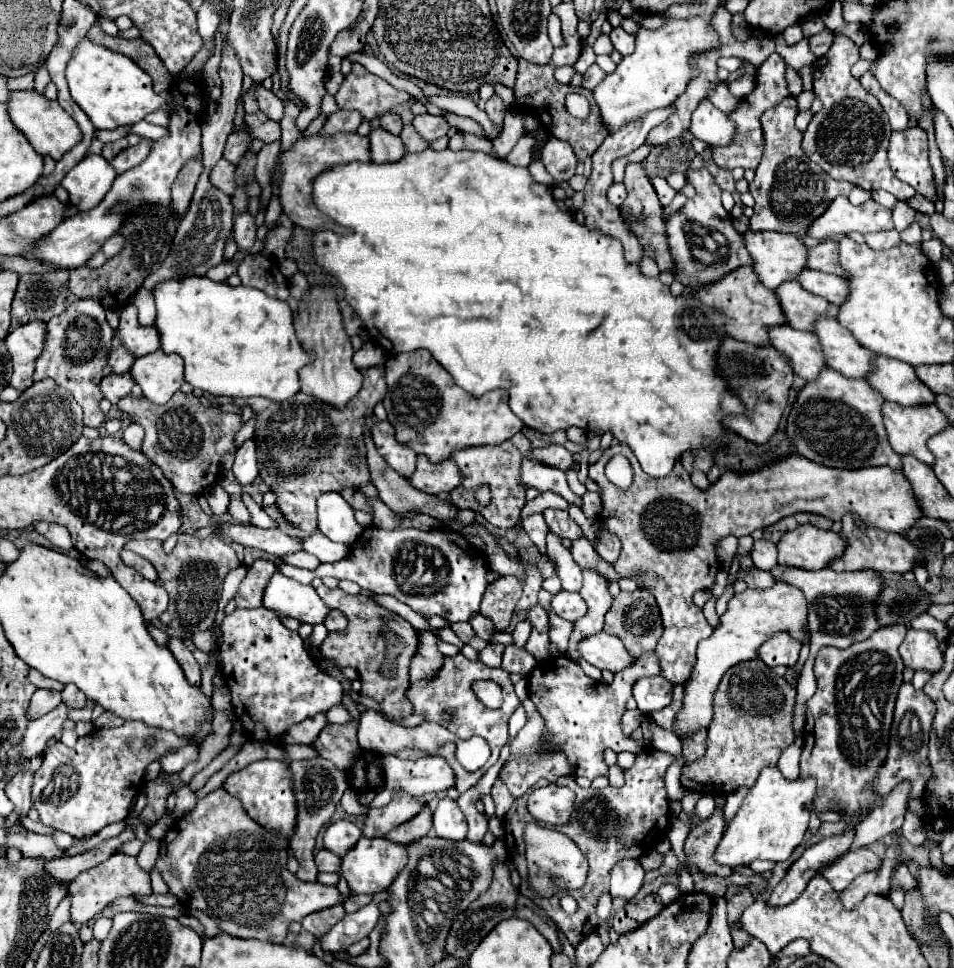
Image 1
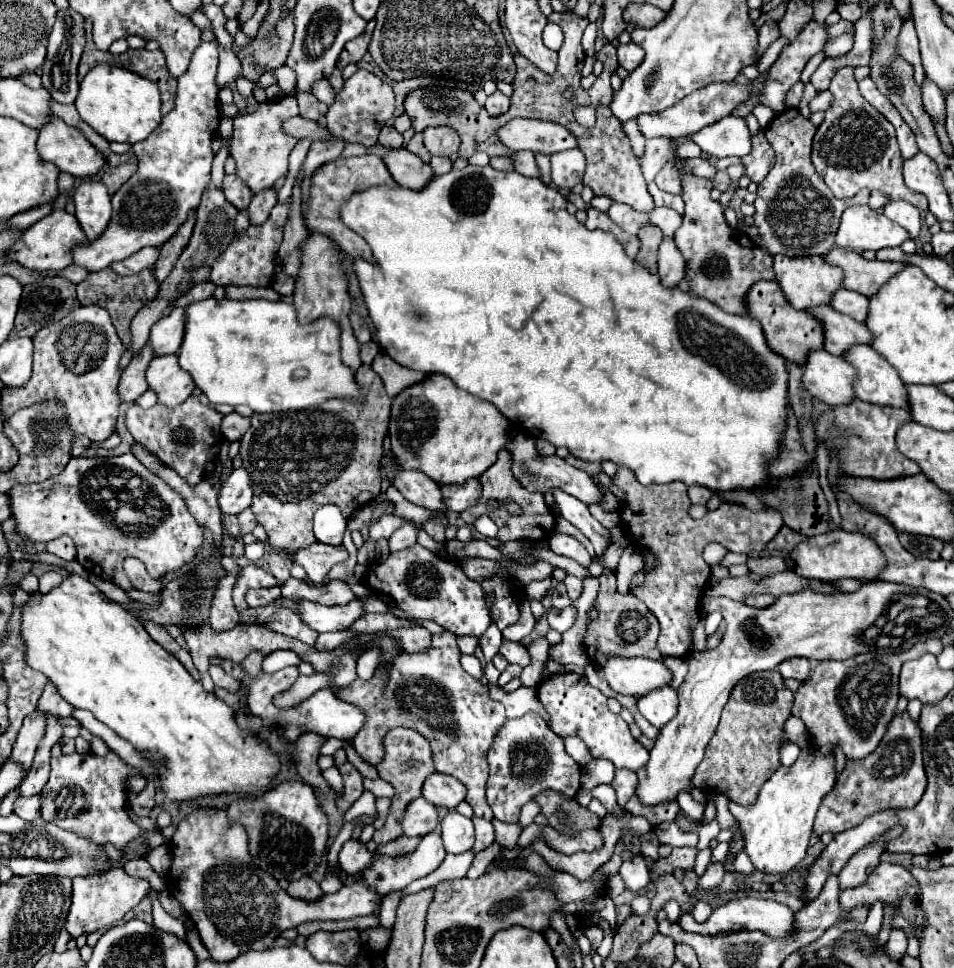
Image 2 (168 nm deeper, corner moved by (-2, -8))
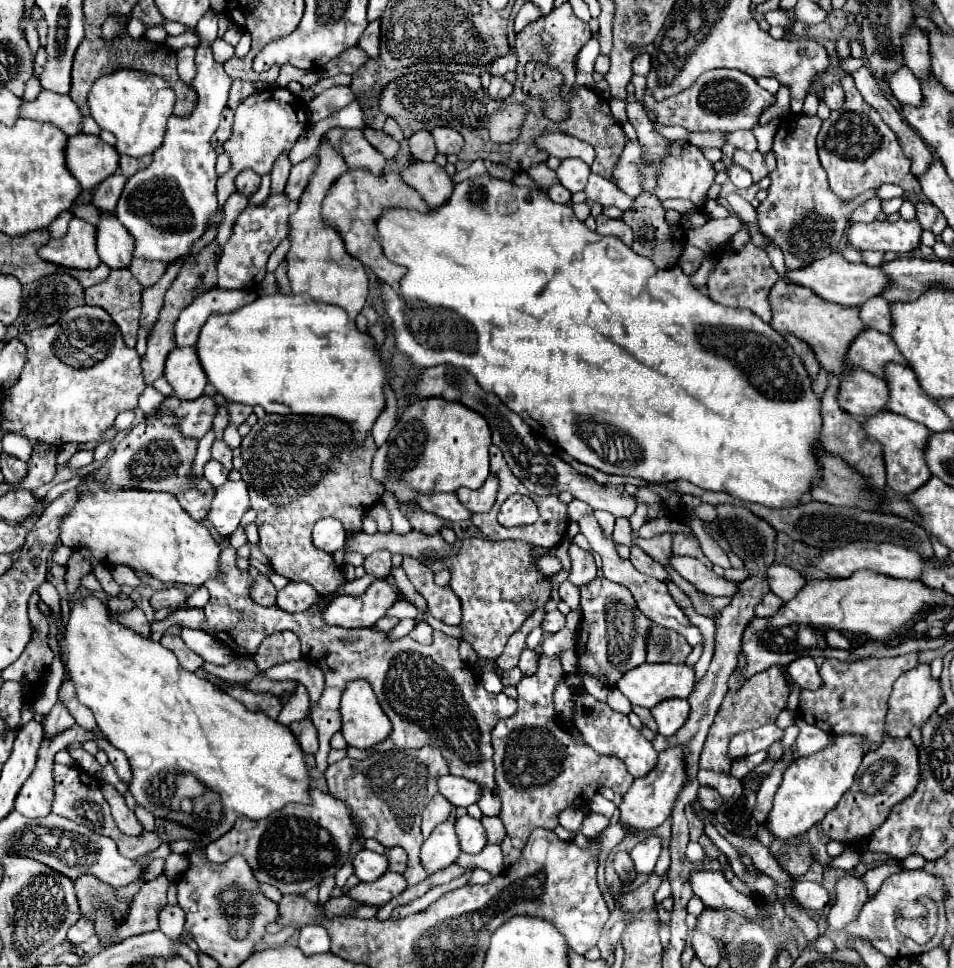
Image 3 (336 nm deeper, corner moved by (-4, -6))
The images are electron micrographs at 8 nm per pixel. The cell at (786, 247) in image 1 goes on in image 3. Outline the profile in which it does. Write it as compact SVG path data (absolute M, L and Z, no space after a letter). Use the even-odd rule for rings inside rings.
M831 253L829 257L813 261L811 265L807 265L799 271L789 271L787 275L797 285L813 289L819 297L823 297L831 303L847 305L847 307L863 305L865 301L869 301L869 297L877 297L889 287L889 275L881 267L869 267L865 263L849 263L839 253Z

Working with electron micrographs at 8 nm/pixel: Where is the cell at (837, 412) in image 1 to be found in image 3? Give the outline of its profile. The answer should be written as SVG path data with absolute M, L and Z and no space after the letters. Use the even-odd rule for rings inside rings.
M881 411L873 417L869 417L863 423L863 429L865 429L865 433L869 433L869 437L873 437L875 441L879 441L883 445L885 467L887 467L887 485L893 493L909 495L909 493L917 491L921 485L925 485L927 479L931 479L931 471L929 471L929 467L925 463L925 455L923 455L927 441L931 437L931 431L925 429L925 425L913 423L891 411Z

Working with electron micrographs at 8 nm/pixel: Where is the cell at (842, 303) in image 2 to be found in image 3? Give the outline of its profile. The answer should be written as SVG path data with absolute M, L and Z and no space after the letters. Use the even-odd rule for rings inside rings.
M873 297L861 309L861 321L869 329L877 329L881 333L891 333L893 327L893 317L891 317L891 303L885 301L883 297Z

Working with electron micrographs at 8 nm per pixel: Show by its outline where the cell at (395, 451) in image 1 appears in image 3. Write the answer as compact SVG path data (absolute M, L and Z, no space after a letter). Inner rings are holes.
M435 493L435 495L419 495L417 497L417 505L427 511L427 513L435 513L443 519L449 521L469 521L471 519L471 511L465 509L455 493Z

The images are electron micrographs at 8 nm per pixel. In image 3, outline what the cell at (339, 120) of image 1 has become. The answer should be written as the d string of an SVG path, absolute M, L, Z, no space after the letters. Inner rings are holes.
M313 157L291 167L291 175L289 175L289 181L287 181L285 191L283 191L289 197L289 201L297 201L301 197L315 167L317 167L317 159L313 159Z

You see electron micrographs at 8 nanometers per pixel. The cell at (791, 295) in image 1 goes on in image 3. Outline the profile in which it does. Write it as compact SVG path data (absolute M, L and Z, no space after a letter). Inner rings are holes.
M865 329L853 341L853 345L849 349L849 361L879 377L885 377L887 361L909 365L905 361L905 357L899 353L897 345L891 341L891 337L877 333L875 329Z

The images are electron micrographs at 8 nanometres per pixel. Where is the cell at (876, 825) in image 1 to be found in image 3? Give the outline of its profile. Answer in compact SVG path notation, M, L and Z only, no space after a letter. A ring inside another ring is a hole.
M845 875L843 879L837 881L837 889L835 889L835 905L831 907L829 913L829 929L831 931L843 931L847 923L855 921L857 913L861 911L861 905L865 905L867 901L867 891L863 887L863 881L853 877L853 875Z

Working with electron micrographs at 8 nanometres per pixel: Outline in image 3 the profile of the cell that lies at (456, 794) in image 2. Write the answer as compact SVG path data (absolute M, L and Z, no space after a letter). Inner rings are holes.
M445 775L441 781L437 781L439 793L449 799L455 807L469 807L481 799L481 787L475 781L455 777L455 775Z

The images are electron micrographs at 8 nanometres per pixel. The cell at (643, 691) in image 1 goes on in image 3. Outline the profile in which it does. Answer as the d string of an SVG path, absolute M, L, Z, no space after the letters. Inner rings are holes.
M665 699L665 701L657 703L651 709L651 713L653 713L653 717L659 725L659 733L665 735L665 737L671 737L687 721L689 703L683 701L683 699Z

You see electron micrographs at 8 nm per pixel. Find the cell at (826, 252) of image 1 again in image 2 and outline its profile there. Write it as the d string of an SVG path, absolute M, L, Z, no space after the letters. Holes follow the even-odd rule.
M833 247L823 259L843 269L843 287L857 291L865 297L875 295L891 275L903 269L903 263L891 263L879 259L867 261L857 251L843 249L843 247Z

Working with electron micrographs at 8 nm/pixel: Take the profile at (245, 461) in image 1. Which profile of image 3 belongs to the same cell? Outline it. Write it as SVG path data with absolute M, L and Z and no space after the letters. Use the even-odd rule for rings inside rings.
M227 481L221 487L217 487L211 509L207 513L207 521L215 527L215 531L221 537L231 537L237 531L241 517L247 509L249 509L247 485L243 481Z

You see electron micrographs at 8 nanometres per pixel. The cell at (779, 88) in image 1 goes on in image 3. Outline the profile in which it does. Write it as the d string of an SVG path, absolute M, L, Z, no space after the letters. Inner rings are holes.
M753 151L749 155L733 155L733 163L745 167L753 175L753 181L759 183L775 169L775 155L773 153L763 155L759 151Z

